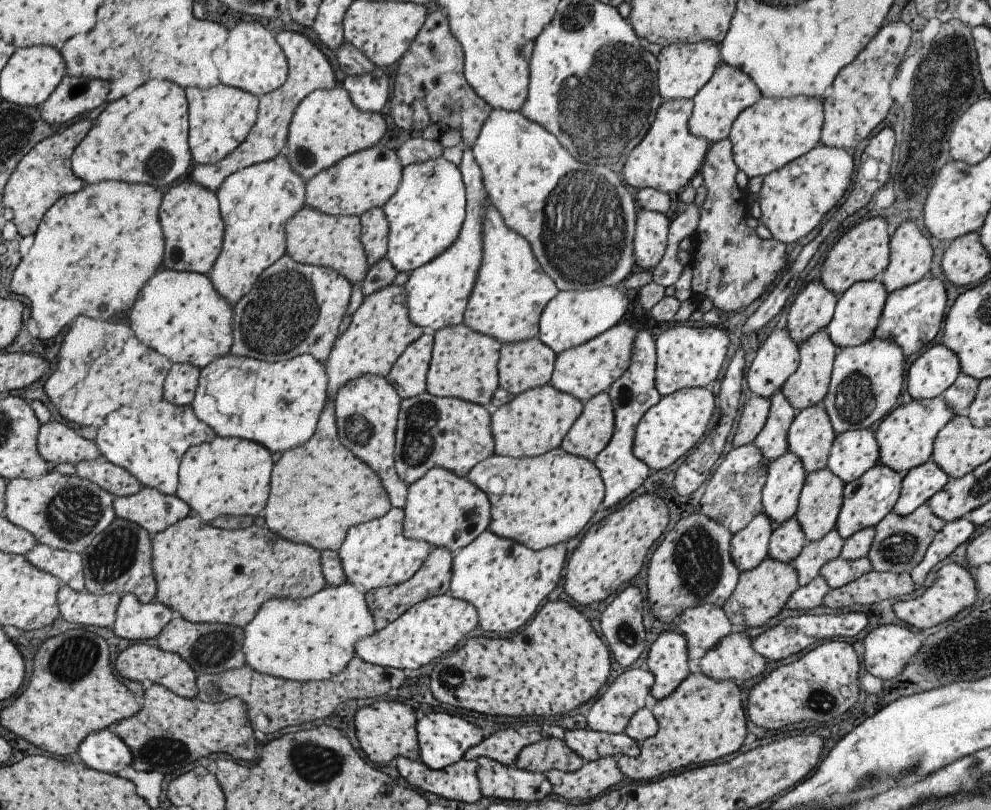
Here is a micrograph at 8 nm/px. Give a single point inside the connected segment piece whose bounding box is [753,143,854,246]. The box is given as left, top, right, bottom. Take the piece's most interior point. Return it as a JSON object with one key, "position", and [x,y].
{"position":[794,199]}

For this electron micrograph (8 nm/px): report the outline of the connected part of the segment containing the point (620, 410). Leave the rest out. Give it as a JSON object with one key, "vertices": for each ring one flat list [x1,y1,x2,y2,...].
{"vertices":[[638,330,636,338,634,338,630,360,631,364,626,373,618,378,607,391,610,402,612,402,612,408,614,408,614,433,606,449,602,450,593,462,601,473,605,486,605,498,601,509,614,508,622,500,626,500,652,474,651,469,634,456,632,450,638,422,652,406,658,404,661,398,661,394,658,393,655,386,656,340,649,330]]}

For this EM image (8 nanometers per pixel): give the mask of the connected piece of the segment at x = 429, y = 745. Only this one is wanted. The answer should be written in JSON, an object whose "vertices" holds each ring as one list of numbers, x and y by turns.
{"vertices":[[431,712,417,722,417,740,419,760,431,770,441,770,463,760,464,754,483,742,485,738,483,730,460,716,446,714,446,712]]}

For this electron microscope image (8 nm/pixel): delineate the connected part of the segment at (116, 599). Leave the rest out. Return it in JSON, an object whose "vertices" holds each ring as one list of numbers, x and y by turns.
{"vertices":[[65,584,60,585,57,595,58,610,64,620,105,628,113,627,120,600,121,596,118,594,75,592]]}

